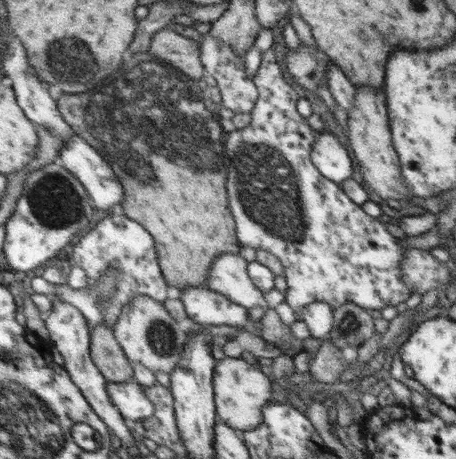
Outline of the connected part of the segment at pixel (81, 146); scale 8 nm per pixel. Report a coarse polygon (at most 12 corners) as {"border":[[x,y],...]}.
{"border":[[83,137],[59,162],[81,180],[98,211],[122,203],[108,161]]}

